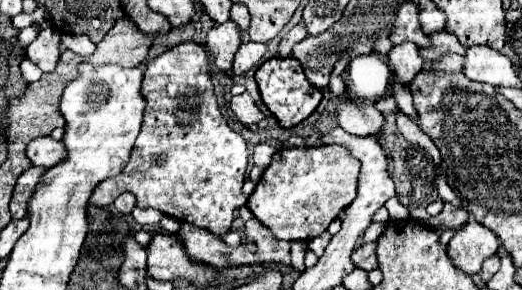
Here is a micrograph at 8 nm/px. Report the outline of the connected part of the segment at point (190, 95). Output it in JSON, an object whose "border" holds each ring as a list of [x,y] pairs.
{"border":[[[183,41],[177,47],[155,57],[147,63],[141,95],[145,97],[147,107],[143,113],[141,133],[131,151],[131,159],[117,177],[105,179],[95,187],[89,203],[107,207],[115,201],[117,195],[129,191],[137,197],[137,207],[141,209],[153,207],[163,215],[171,215],[181,223],[191,223],[195,227],[207,229],[213,235],[227,233],[231,229],[235,211],[247,203],[241,187],[245,183],[249,153],[245,139],[227,125],[219,111],[219,103],[213,93],[207,51],[195,41]]]}

